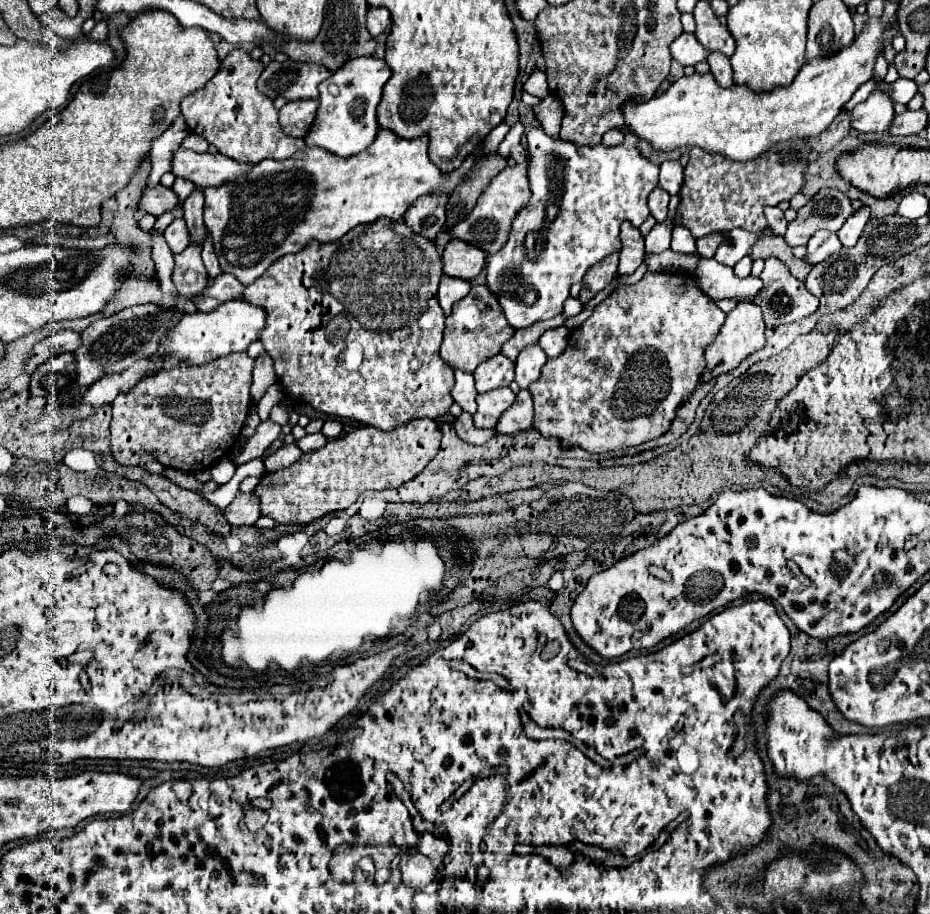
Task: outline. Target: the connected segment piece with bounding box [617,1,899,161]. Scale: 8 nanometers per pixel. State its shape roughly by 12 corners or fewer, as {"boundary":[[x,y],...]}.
{"boundary":[[899,3],[787,87],[711,73],[625,101],[617,129],[731,161],[817,137],[871,79]]}

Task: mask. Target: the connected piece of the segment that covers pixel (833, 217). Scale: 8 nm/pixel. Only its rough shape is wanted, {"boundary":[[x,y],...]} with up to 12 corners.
{"boundary":[[821,189],[787,225],[791,247],[819,229],[839,231],[853,213],[839,189]]}

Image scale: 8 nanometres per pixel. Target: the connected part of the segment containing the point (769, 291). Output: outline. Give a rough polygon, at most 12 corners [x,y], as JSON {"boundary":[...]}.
{"boundary":[[765,259],[753,303],[769,329],[807,317],[817,297],[785,261]]}

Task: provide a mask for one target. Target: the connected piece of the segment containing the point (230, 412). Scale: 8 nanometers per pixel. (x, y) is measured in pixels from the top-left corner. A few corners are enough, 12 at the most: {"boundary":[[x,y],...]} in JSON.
{"boundary":[[245,351],[177,365],[113,401],[113,457],[185,473],[231,451]]}

